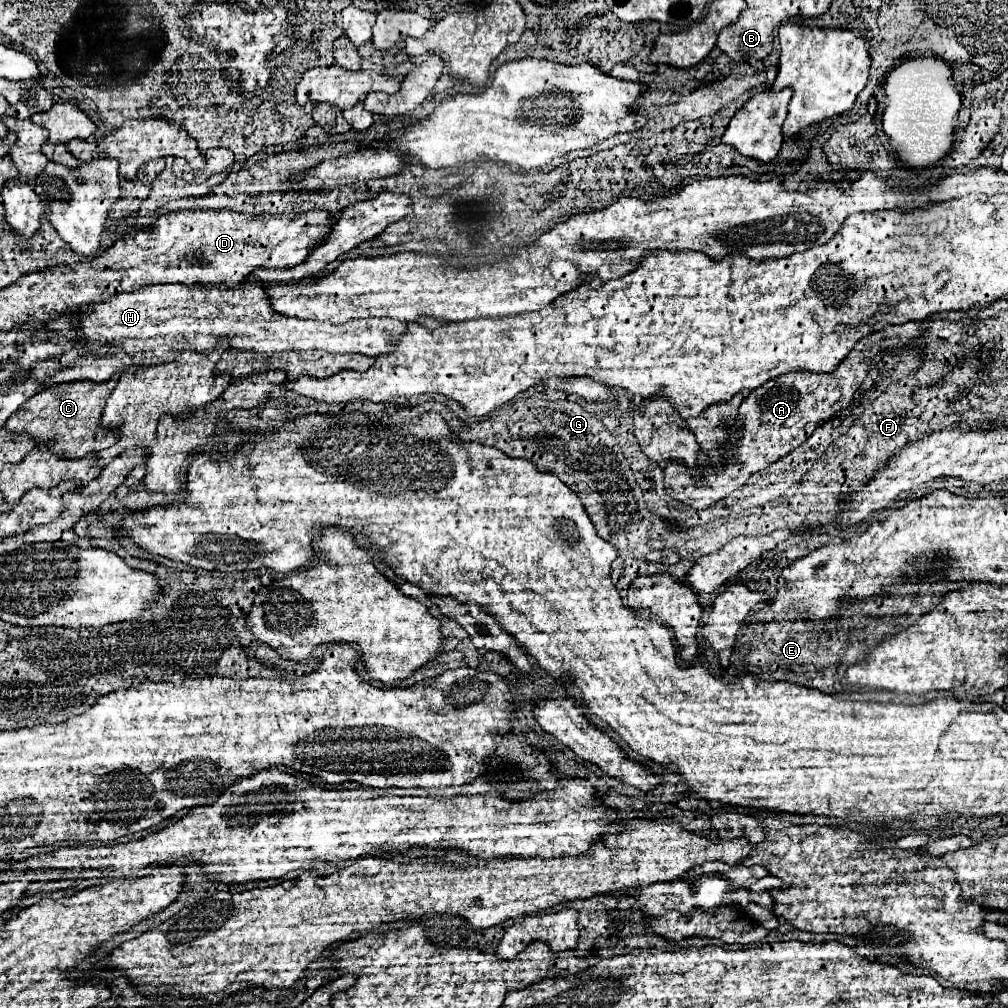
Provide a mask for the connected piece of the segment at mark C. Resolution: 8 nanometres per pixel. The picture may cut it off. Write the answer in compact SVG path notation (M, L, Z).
M115 375L111 381L105 383L93 383L93 381L75 381L65 383L59 387L49 387L35 395L31 401L27 401L17 415L11 415L7 419L5 427L9 427L9 433L23 433L35 439L37 447L51 447L51 453L57 453L61 459L83 459L89 453L99 453L107 447L111 447L119 435L113 431L103 431L99 427L103 407L107 401L107 395L115 387L119 375Z

